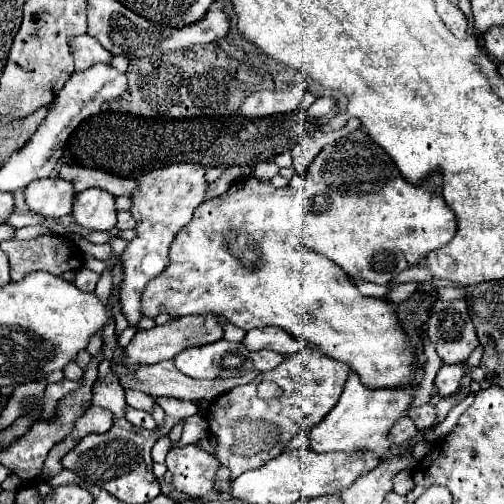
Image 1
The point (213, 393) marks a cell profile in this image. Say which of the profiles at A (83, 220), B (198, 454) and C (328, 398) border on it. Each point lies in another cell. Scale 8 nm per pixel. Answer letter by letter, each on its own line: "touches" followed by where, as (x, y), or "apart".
A: apart
B: apart
C: touches (233, 388)

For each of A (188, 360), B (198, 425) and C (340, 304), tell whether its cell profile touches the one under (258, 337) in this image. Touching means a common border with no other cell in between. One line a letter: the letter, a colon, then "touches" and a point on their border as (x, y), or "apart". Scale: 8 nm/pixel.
A: touches (245, 347)
B: apart
C: touches (279, 328)

